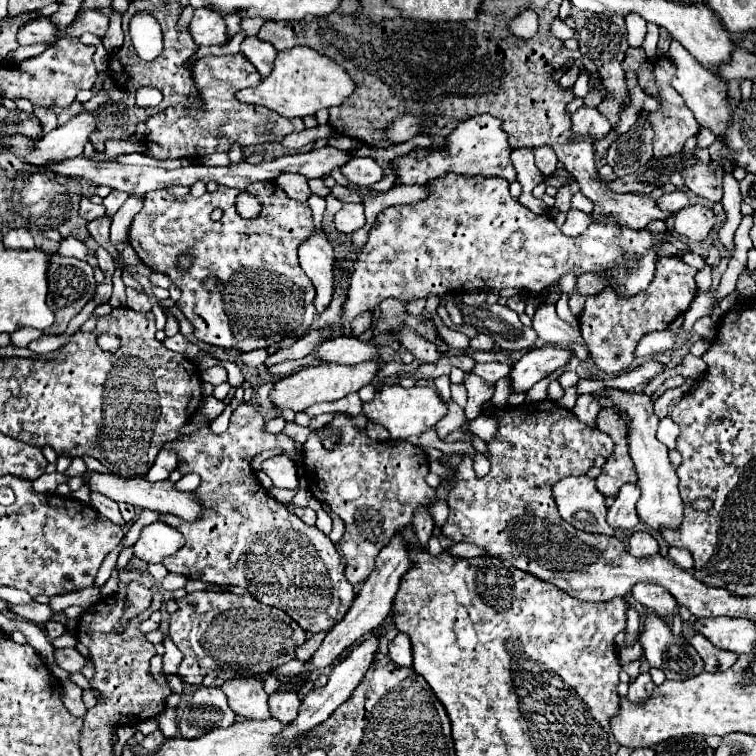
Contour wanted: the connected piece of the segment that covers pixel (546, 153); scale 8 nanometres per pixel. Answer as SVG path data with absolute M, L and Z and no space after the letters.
M541 145L535 149L535 165L539 167L539 171L547 177L547 175L553 175L553 171L557 169L557 153L553 151L553 147L549 145Z

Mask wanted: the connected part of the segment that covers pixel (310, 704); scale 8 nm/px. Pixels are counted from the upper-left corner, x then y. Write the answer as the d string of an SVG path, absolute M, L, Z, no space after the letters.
M389 613L389 615L383 619L383 623L381 623L377 629L371 631L369 639L365 639L363 643L359 643L359 645L357 645L357 647L355 647L355 649L353 649L341 663L337 663L337 665L331 669L331 673L329 673L329 681L327 681L325 687L321 687L321 689L313 689L313 691L309 691L309 693L305 695L297 719L293 721L293 725L291 725L289 729L285 729L285 731L281 733L283 739L291 739L291 737L295 737L295 735L301 735L301 733L311 731L313 727L317 727L319 723L323 723L323 721L325 721L325 719L327 719L327 717L329 717L341 703L345 703L345 701L351 697L351 693L355 691L355 687L359 685L359 681L365 677L365 673L369 671L369 667L373 665L375 653L377 653L377 649L379 649L379 639L381 639L381 635L383 635L391 625L393 625L393 613Z

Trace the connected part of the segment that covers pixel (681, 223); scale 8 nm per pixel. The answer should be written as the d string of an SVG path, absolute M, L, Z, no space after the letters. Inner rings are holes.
M687 205L675 213L673 229L691 241L705 241L715 225L715 213L703 205Z

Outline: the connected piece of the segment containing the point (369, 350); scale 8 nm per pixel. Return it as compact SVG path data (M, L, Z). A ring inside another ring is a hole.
M337 337L323 341L315 349L315 353L319 355L321 363L345 363L345 365L355 365L371 357L379 357L377 347L373 343L363 343L357 341L355 337Z

